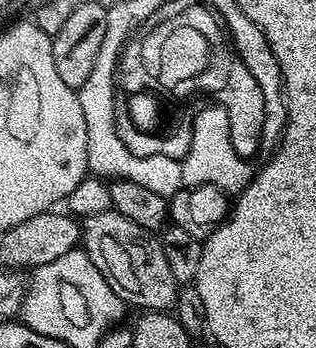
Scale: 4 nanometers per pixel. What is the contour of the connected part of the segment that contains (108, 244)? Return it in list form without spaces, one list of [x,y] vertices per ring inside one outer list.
[[[109,209],[82,219],[81,248],[87,258],[93,260],[97,272],[101,272],[108,284],[115,287],[115,291],[128,307],[140,306],[138,309],[143,312],[167,312],[174,307],[177,283],[168,262],[165,261],[162,241],[152,231],[142,230],[137,224],[133,224],[133,220]]]

